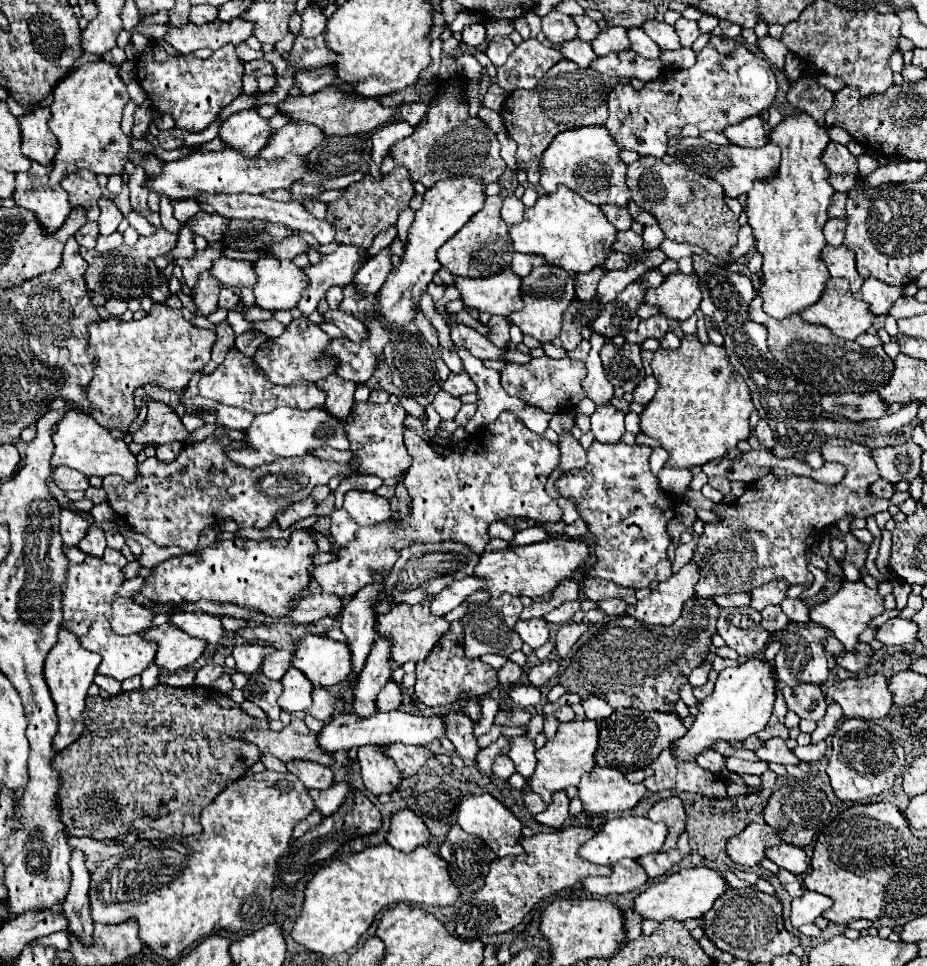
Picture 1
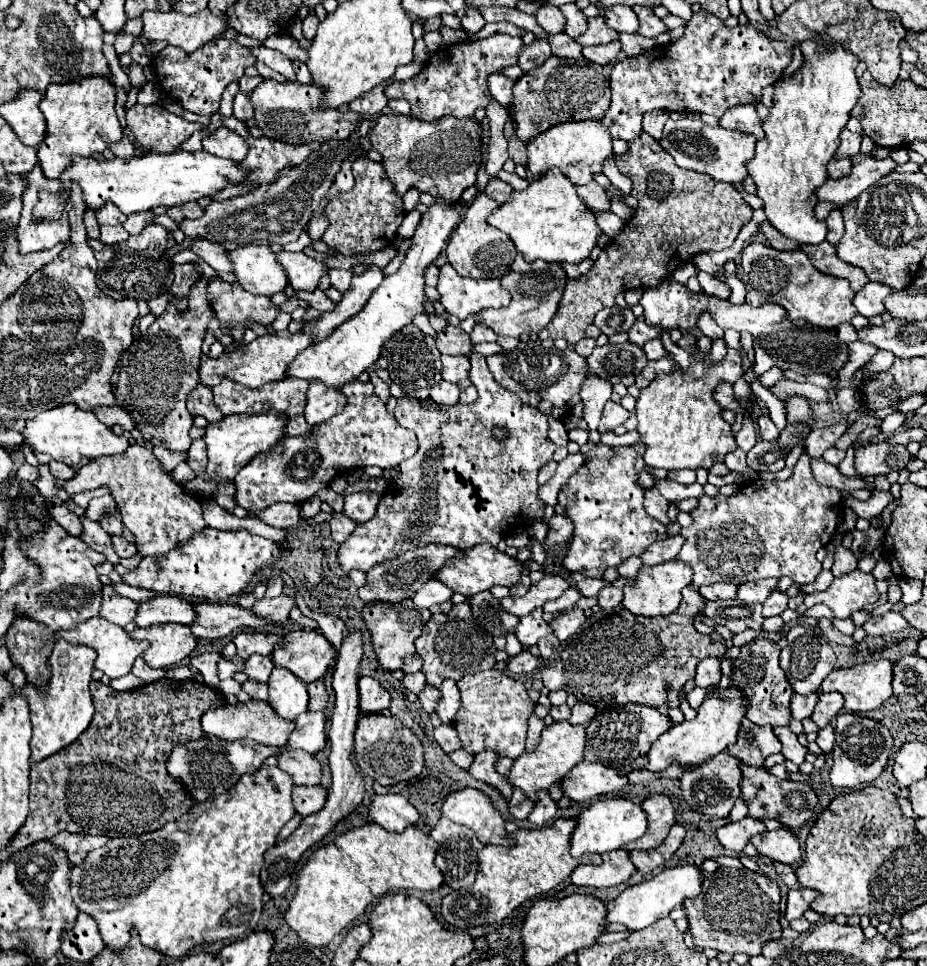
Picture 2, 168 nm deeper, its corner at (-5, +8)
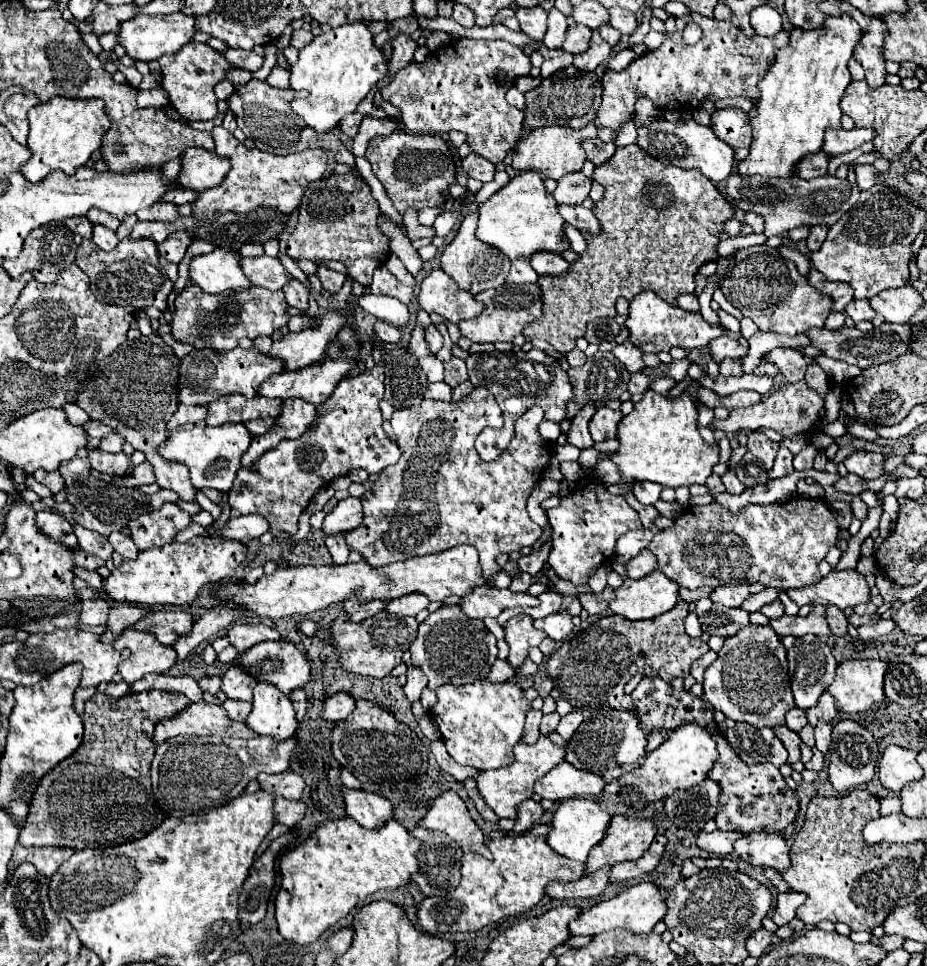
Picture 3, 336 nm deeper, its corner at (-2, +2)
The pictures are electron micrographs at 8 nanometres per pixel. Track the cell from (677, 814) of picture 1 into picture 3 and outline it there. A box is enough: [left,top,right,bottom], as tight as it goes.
[588,816,658,874]

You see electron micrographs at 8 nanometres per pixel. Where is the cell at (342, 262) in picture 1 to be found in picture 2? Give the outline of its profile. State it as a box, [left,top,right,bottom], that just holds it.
[275,252,327,290]

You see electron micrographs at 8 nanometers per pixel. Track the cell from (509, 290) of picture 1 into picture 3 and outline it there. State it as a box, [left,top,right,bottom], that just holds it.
[418,268,484,324]

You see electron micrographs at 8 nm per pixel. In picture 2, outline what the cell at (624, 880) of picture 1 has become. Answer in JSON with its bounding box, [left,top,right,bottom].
[569,848,635,888]

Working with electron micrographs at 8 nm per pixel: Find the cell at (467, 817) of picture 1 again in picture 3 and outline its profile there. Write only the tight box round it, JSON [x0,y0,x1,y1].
[420,792,492,860]

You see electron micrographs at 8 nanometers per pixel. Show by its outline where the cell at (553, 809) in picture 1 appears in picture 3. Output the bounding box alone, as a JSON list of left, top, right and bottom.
[514,800,544,834]

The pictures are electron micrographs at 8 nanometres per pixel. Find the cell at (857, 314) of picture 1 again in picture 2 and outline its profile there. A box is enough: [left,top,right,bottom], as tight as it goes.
[739,242,857,328]

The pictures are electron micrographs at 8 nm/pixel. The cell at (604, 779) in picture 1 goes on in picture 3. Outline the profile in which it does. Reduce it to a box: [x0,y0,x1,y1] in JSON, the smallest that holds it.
[536,762,606,802]

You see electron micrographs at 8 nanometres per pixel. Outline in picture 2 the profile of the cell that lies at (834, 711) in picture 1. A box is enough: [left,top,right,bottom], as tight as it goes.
[811,692,843,728]

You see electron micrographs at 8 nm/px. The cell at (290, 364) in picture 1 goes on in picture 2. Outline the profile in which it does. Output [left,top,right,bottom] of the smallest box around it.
[199,334,309,388]

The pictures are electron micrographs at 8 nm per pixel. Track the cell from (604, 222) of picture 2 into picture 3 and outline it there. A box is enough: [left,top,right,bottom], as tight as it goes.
[560,206,602,236]

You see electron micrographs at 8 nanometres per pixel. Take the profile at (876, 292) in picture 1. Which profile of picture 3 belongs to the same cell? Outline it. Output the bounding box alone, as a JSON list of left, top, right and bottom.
[846,300,874,322]

